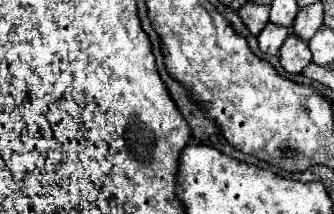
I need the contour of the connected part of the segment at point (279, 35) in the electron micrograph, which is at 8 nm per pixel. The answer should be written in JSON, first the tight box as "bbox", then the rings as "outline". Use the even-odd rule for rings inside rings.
{"bbox":[257,24,289,54],"outline":[[[267,24],[265,28],[263,28],[263,32],[257,36],[257,40],[259,40],[259,48],[261,48],[261,52],[265,52],[265,54],[279,54],[279,48],[281,48],[281,44],[285,42],[285,38],[289,36],[289,30],[287,28],[283,28],[283,26],[275,26],[275,24]]]}

